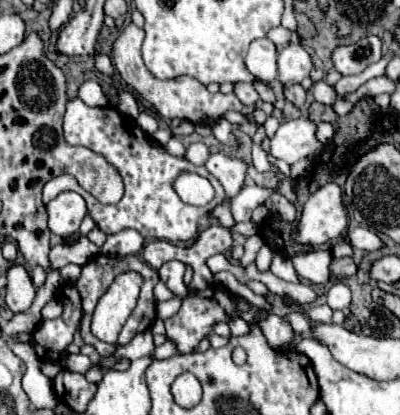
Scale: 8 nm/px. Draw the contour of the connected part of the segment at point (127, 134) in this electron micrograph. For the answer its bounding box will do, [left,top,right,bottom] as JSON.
[42,98,208,242]

